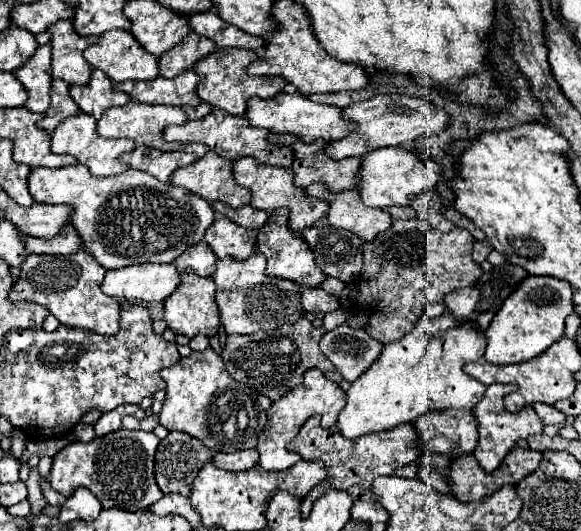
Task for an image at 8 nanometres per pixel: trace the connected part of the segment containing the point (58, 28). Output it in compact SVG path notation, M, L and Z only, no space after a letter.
M72 20L54 22L48 32L52 34L52 78L60 78L66 84L88 84L92 66L84 60L82 52L98 42L98 36L78 36Z

